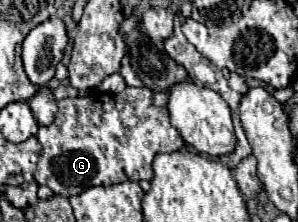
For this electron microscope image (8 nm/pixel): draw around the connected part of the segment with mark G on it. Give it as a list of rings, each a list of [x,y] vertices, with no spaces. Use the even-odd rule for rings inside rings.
[[[125,88],[119,94],[93,94],[63,98],[57,106],[59,112],[51,126],[43,126],[37,132],[37,140],[43,146],[43,154],[37,164],[35,180],[37,184],[49,186],[57,196],[75,196],[91,186],[111,186],[125,180],[151,180],[153,178],[153,158],[163,152],[177,152],[185,148],[179,134],[173,134],[167,110],[167,92],[153,92],[149,88]]]

